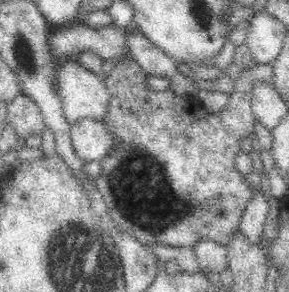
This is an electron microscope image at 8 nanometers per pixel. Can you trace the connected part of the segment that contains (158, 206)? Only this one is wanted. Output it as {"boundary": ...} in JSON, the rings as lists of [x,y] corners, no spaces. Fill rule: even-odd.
{"boundary":[[[131,57],[121,58],[115,65],[115,68],[110,74],[104,78],[106,88],[110,95],[110,106],[102,121],[108,127],[114,144],[107,155],[100,159],[101,173],[94,178],[96,187],[98,188],[101,199],[109,208],[110,216],[115,225],[123,229],[123,231],[132,234],[139,242],[148,245],[165,245],[169,247],[193,247],[197,241],[209,239],[219,246],[226,246],[233,233],[238,233],[240,221],[243,212],[248,205],[248,201],[259,192],[259,187],[251,188],[245,183],[244,175],[237,171],[234,164],[235,155],[244,146],[241,139],[244,139],[246,144],[256,144],[255,118],[251,107],[251,91],[253,91],[253,83],[255,81],[264,81],[267,85],[273,88],[273,66],[272,64],[259,64],[251,69],[234,70],[233,72],[235,83],[232,92],[230,93],[230,100],[227,107],[219,113],[209,113],[203,103],[199,101],[199,97],[191,95],[191,93],[183,93],[177,95],[175,91],[169,89],[165,91],[155,91],[147,86],[147,74],[141,69],[141,66]]]}

